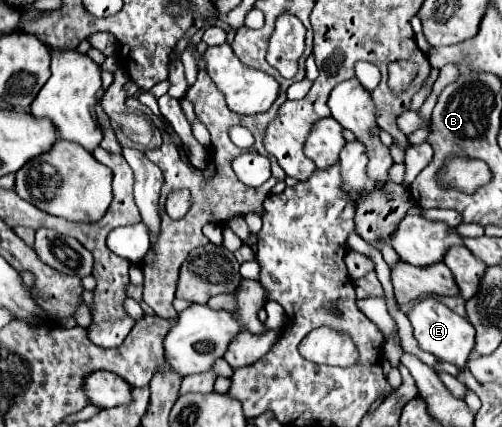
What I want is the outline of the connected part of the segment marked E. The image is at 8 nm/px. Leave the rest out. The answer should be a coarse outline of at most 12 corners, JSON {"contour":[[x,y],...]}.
{"contour":[[431,296],[407,312],[421,350],[465,368],[475,328]]}

